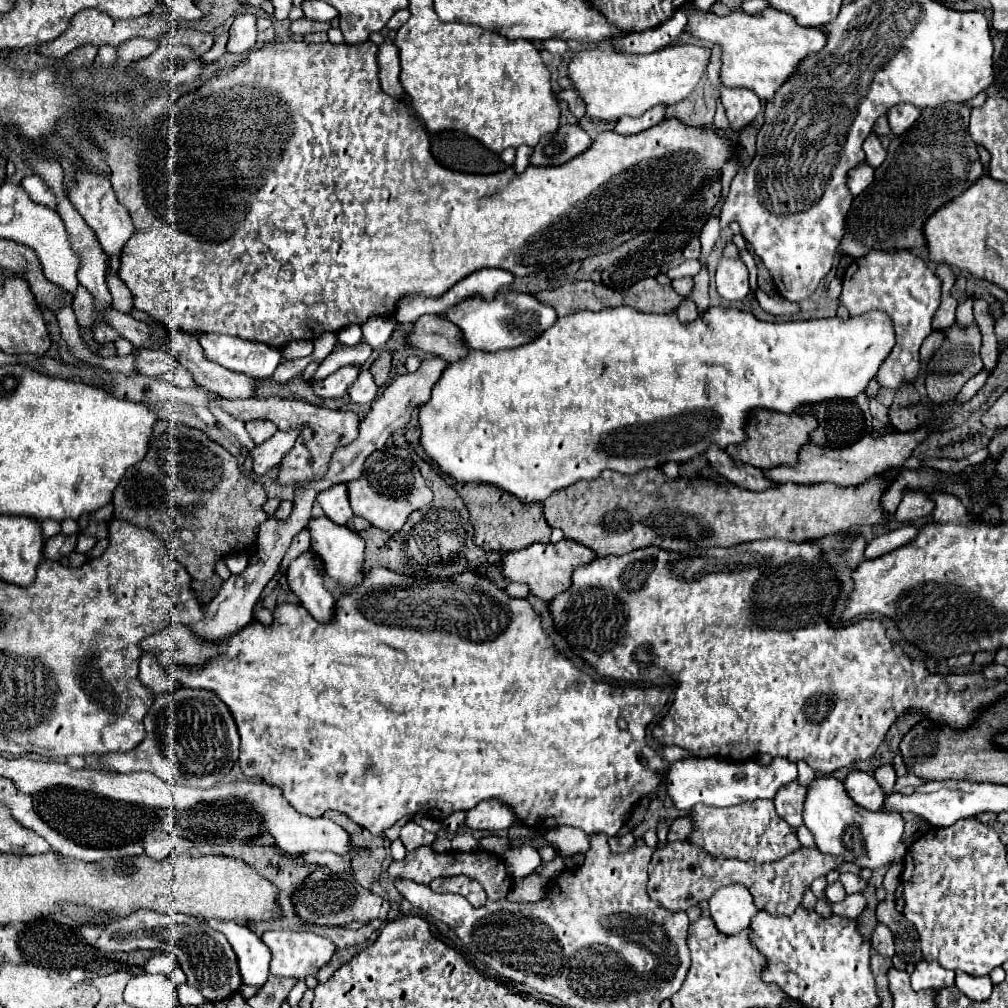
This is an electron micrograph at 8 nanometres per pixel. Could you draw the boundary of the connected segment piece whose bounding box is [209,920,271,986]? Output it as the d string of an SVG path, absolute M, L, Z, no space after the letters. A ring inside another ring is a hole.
M211 920L209 924L227 936L233 952L237 954L243 982L251 986L263 986L269 978L271 952L261 942L261 938L257 938L247 926L237 924L237 922Z

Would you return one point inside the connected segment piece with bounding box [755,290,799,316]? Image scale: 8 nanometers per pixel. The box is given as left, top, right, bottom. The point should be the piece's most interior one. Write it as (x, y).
(779, 306)

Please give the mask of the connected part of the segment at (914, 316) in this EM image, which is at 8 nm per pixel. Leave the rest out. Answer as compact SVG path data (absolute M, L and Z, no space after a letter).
M873 250L845 270L839 304L847 308L849 316L863 316L879 310L885 312L893 322L895 346L875 376L881 388L897 394L909 382L913 382L913 374L919 370L919 346L933 330L931 320L939 308L939 298L941 280L909 250L899 250L893 254Z

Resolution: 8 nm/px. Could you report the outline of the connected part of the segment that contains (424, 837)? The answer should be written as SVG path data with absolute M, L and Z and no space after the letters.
M409 822L407 826L403 826L401 830L401 842L407 850L415 850L419 846L431 846L435 840L435 834L433 832L427 832L423 830L419 824L415 822Z

